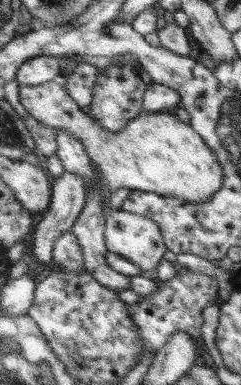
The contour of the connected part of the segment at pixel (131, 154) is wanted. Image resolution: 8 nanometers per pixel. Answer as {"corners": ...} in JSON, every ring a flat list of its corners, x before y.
{"corners":[[53,80,37,86,19,86,20,102,26,107,26,110,35,119,41,121,49,127,53,127,57,132,67,132,78,137,88,150,92,158,92,163,96,171,107,181,105,187,105,212,110,213,109,195,115,189,126,187,129,190,141,190,144,192,158,193,181,197,193,204,199,204,201,201,210,201,212,197,220,190,225,181,225,173,219,162,217,154,207,145,204,138,189,123,179,121,174,114,162,112,142,112,135,119,132,119,123,131,113,131,105,129,100,121,89,113,81,111,79,105,72,94,68,92,65,84,61,80]]}

